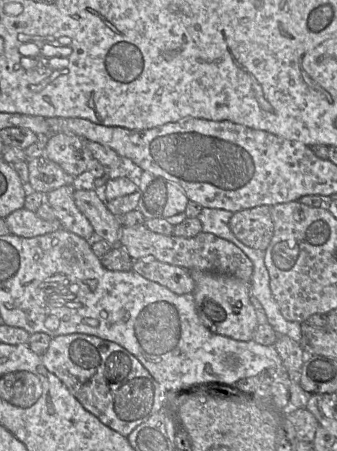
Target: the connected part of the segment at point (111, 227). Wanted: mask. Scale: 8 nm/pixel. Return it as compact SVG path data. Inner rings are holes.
M76 188L73 193L73 201L91 224L95 239L105 240L110 247L119 245L122 227L118 217L107 209L94 190Z

